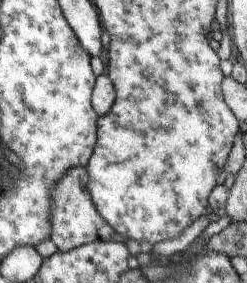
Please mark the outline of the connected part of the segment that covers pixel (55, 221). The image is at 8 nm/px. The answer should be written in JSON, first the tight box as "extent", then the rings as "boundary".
{"extent":[49,168,115,252],"boundary":[[[69,168],[57,182],[56,188],[52,189],[50,223],[53,234],[49,234],[49,239],[60,252],[68,252],[93,242],[108,242],[115,233],[93,203],[88,190],[86,168]]]}

